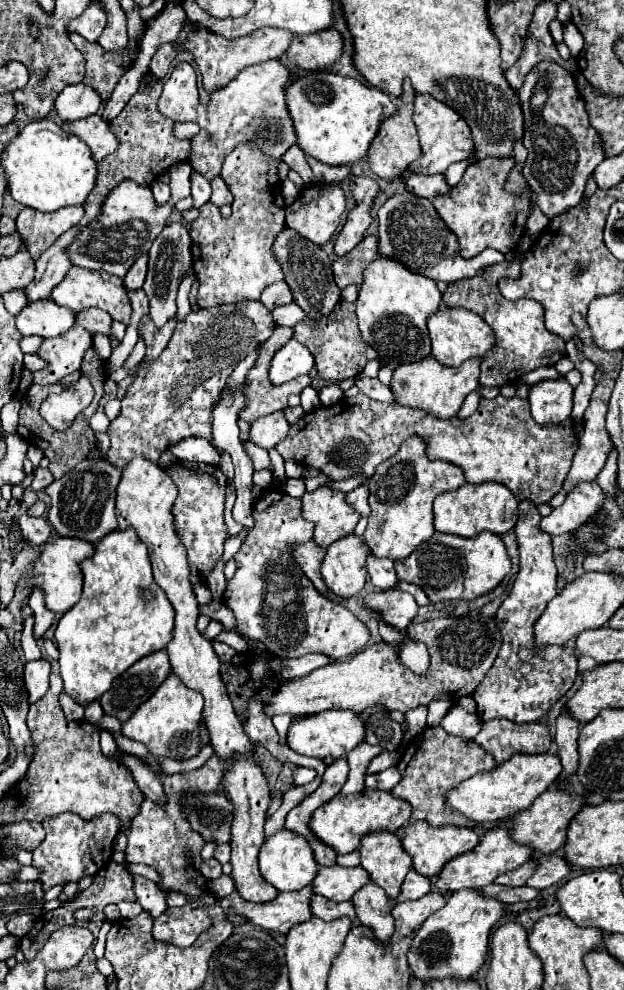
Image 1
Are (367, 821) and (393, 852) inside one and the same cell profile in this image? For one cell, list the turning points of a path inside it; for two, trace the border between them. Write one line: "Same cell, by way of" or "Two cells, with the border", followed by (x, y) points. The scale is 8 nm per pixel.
Two cells, with the border (359, 850), (360, 844), (362, 843), (362, 838), (365, 838), (368, 834), (372, 834), (372, 832), (388, 831), (391, 833), (395, 833)

